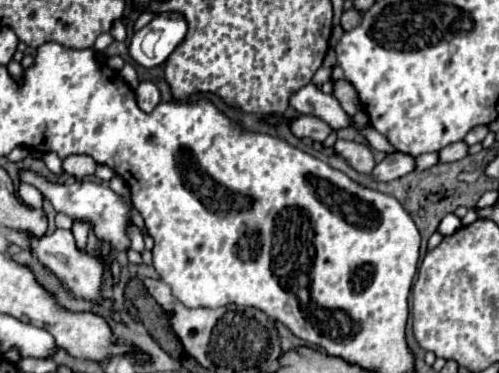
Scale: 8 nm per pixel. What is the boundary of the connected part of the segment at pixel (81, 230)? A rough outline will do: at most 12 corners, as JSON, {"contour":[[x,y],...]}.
{"contour":[[74,222],[72,232],[78,250],[84,252],[90,227],[82,222]]}

